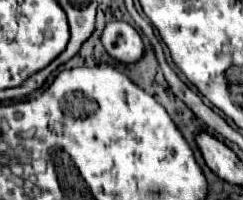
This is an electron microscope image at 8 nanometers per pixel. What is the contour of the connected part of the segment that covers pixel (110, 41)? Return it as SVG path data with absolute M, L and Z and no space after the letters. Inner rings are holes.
M109 22L103 30L101 42L105 50L119 62L131 64L143 56L143 42L139 32L127 22Z

